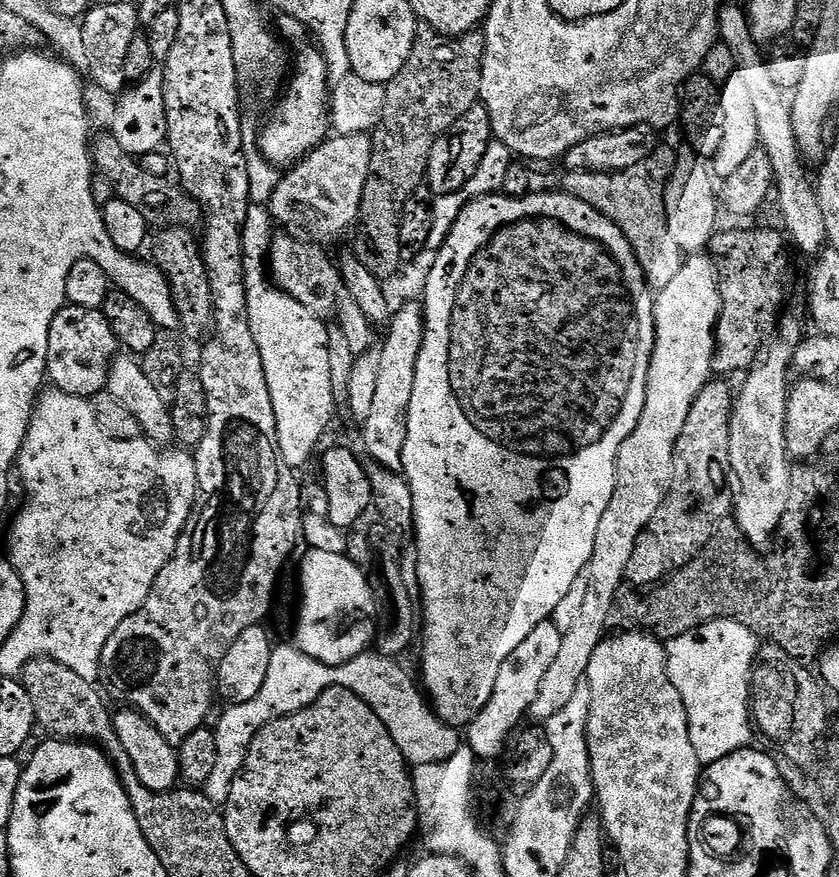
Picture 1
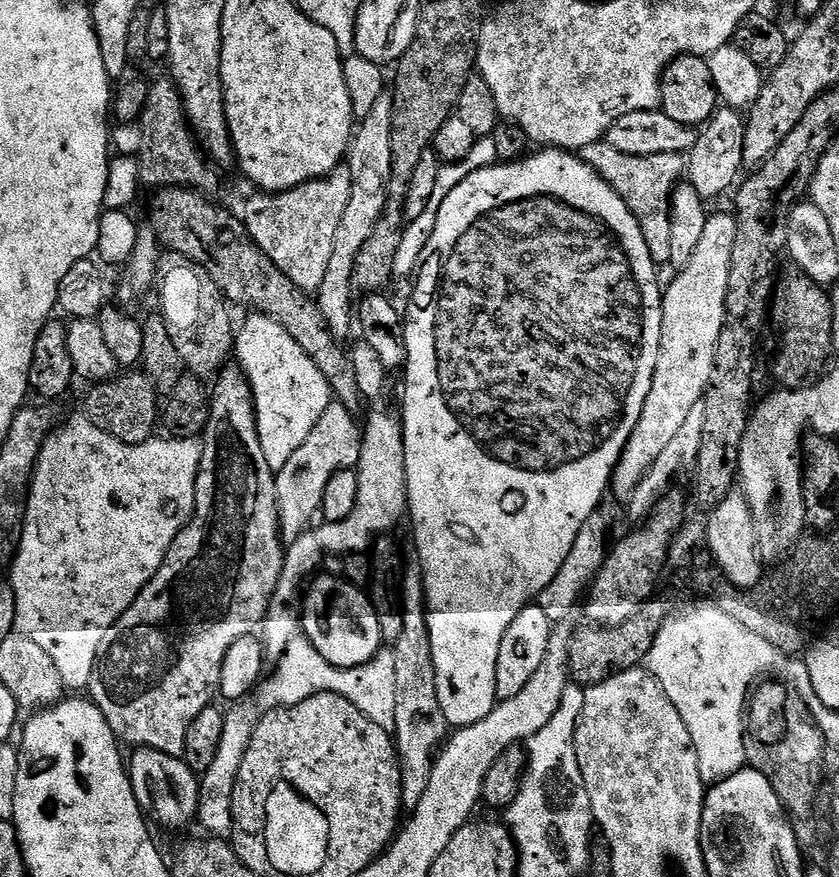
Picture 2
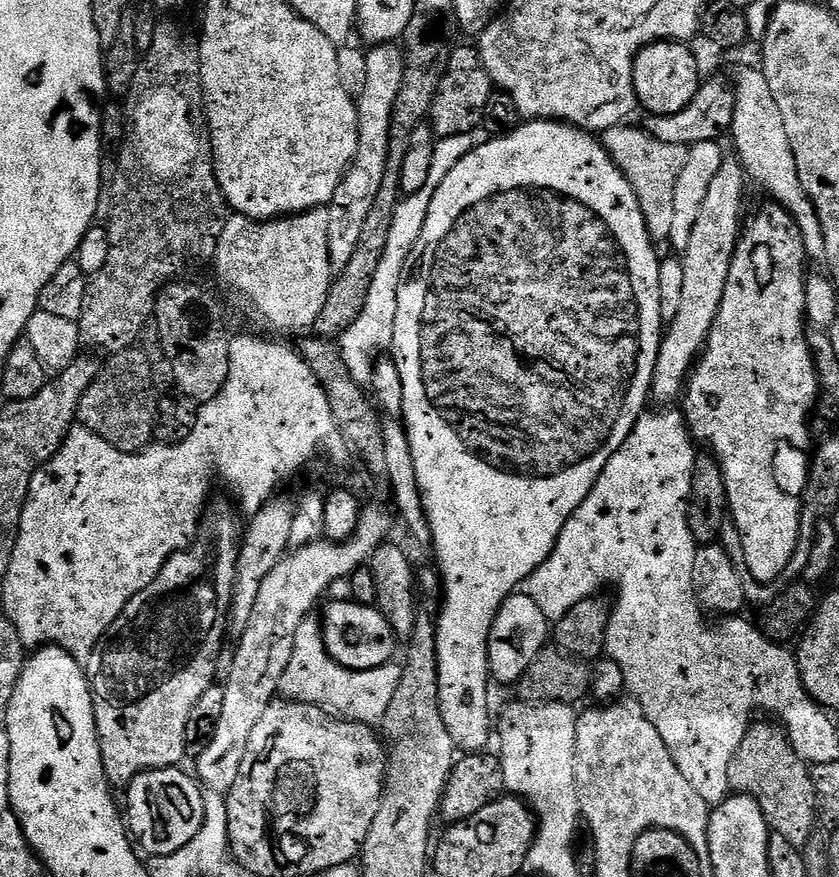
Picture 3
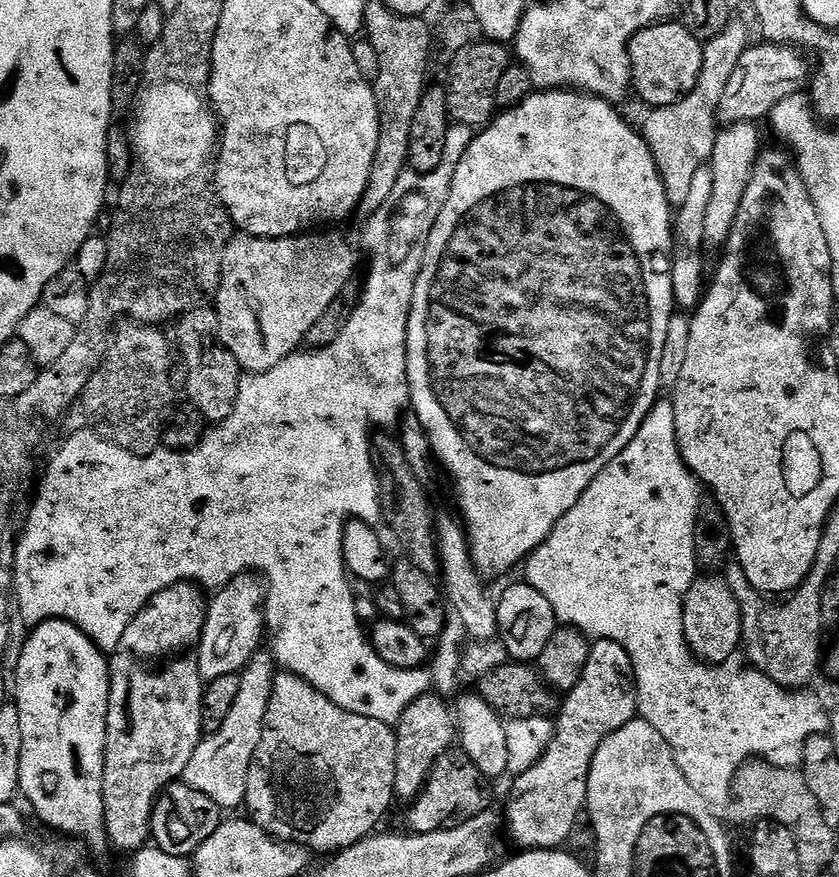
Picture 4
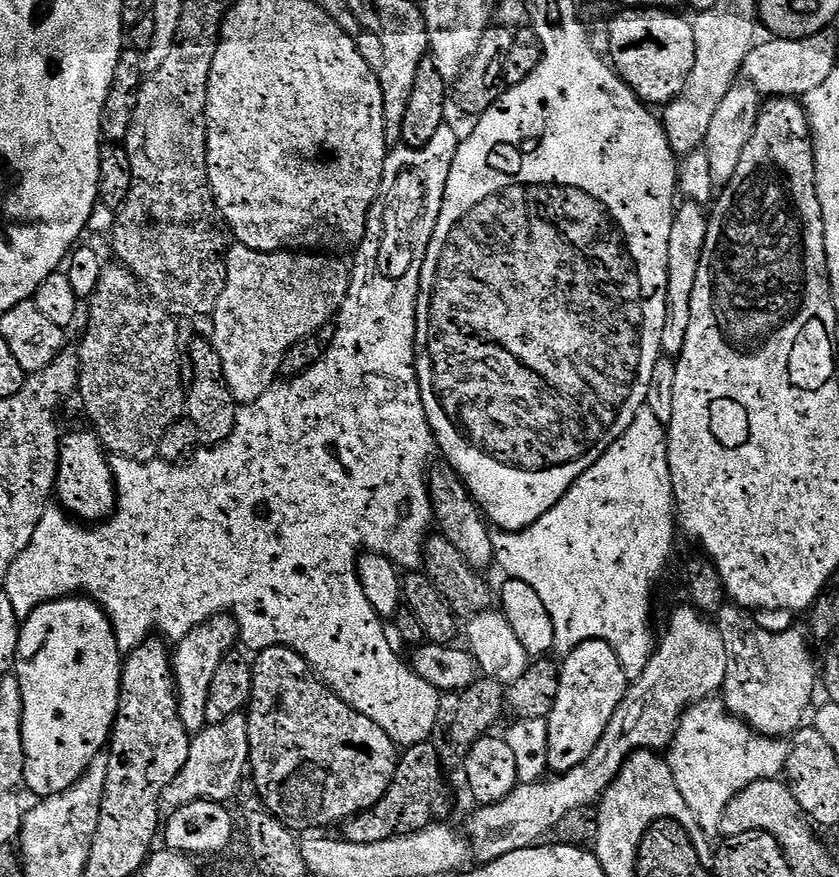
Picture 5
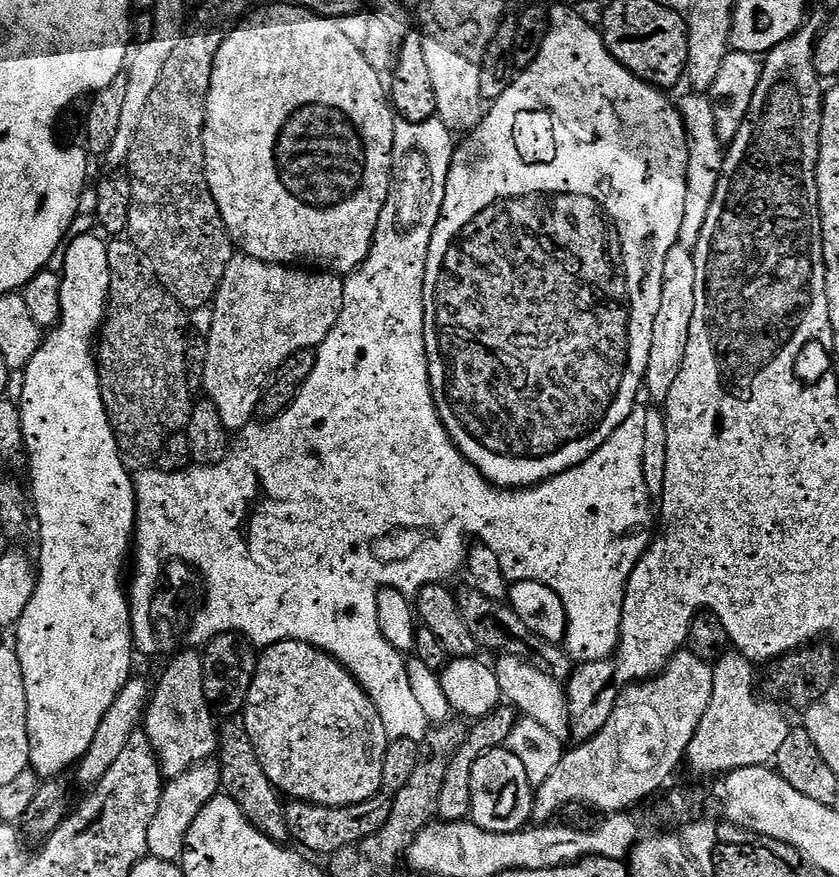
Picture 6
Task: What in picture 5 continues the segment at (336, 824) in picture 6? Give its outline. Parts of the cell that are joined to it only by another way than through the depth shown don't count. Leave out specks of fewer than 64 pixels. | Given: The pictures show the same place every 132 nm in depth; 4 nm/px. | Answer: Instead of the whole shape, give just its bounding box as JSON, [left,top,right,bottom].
[343,740,448,845]

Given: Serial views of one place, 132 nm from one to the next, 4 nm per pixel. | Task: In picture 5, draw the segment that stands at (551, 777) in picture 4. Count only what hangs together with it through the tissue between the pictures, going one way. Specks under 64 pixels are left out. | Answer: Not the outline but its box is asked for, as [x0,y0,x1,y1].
[546,640,630,774]

